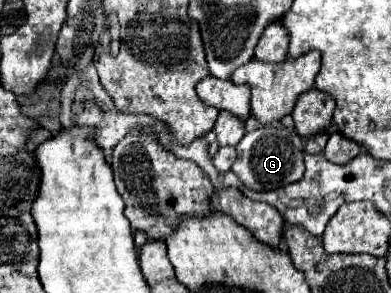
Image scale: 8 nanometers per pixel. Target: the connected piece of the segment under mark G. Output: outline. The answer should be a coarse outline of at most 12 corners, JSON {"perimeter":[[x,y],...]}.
{"perimeter":[[276,126],[244,134],[232,172],[252,190],[304,176],[304,144]]}

